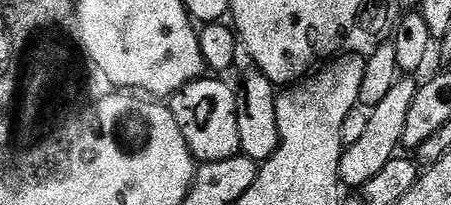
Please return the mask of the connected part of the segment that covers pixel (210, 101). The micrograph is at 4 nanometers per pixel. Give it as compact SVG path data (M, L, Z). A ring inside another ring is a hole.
M201 76L186 83L170 98L170 109L193 159L201 163L235 158L241 153L238 136L240 103L237 91L220 76Z

